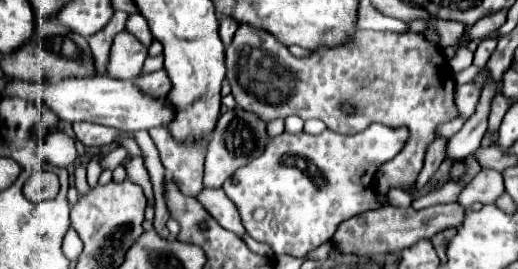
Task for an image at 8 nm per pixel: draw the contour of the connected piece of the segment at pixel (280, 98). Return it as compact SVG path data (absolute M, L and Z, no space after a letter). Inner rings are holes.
M240 25L238 31L236 31L236 35L234 35L232 45L226 49L226 69L228 69L228 71L226 71L226 79L228 79L230 85L232 85L232 95L234 95L236 103L238 103L240 107L244 107L246 111L256 113L256 115L258 115L260 119L264 119L264 121L272 121L272 119L278 119L278 117L286 119L288 115L298 115L298 117L302 117L302 119L314 119L314 117L316 117L316 119L322 119L328 129L332 129L332 131L336 131L336 133L344 133L344 135L352 135L352 133L364 131L364 127L368 127L368 125L374 123L374 121L378 121L378 123L382 123L382 125L392 125L392 127L402 127L402 125L408 127L408 129L410 129L410 139L408 139L406 147L404 147L394 159L386 161L386 163L380 167L380 171L376 173L376 183L378 183L378 191L380 191L380 193L386 193L386 191L392 189L394 185L396 185L396 187L408 187L412 181L416 181L416 177L418 177L418 173L420 173L420 169L422 169L422 165L424 165L424 149L432 143L432 135L434 135L436 125L438 125L438 123L444 123L444 121L450 121L450 119L454 119L454 117L458 115L458 109L456 109L456 103L454 103L454 87L456 87L456 81L452 79L452 69L450 69L450 65L448 65L448 61L446 61L446 57L444 57L444 53L442 53L442 49L440 49L436 43L428 41L422 33L410 33L410 31L408 31L408 33L394 33L389 31L356 30L352 40L344 45L314 49L314 51L312 51L312 59L296 59L294 55L288 53L288 47L284 47L282 43L278 43L272 35L268 35L268 33L260 31L260 29L252 29L252 27ZM348 99L366 99L366 103L354 101L354 113L348 115L348 113L342 111L342 103L348 103Z

